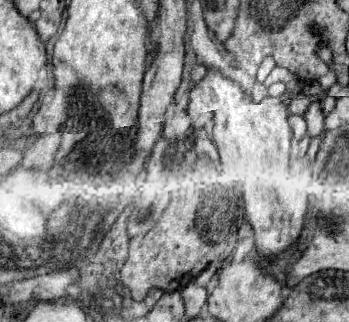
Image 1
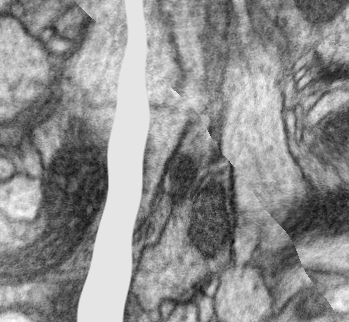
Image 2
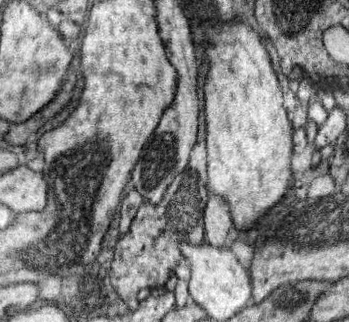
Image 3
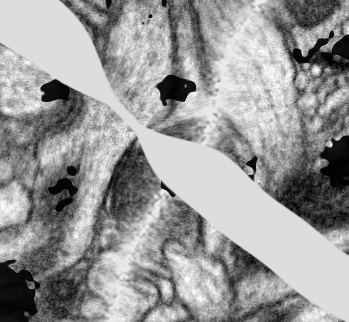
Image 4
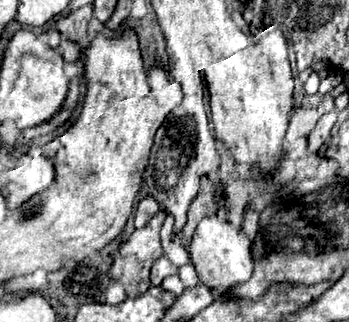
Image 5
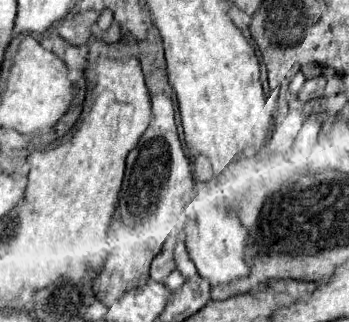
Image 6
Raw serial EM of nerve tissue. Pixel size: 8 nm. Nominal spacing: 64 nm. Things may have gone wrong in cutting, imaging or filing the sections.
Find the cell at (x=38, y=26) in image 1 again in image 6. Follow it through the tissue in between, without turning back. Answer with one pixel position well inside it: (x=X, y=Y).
(x=77, y=58)

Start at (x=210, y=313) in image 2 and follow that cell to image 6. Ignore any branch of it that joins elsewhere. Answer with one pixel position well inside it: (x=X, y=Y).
(x=183, y=263)

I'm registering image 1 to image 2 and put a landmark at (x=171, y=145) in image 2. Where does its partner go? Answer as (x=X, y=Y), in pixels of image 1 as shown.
(x=155, y=128)

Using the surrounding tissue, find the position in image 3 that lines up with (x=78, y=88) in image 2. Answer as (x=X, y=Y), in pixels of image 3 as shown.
(x=91, y=71)

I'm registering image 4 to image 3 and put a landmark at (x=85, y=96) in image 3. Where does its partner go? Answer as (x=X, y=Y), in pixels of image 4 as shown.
(x=77, y=106)

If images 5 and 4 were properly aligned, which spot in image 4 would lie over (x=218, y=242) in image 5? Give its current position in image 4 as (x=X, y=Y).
(x=192, y=261)

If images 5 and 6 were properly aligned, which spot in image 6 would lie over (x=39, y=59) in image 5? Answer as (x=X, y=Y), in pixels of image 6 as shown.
(x=39, y=62)

